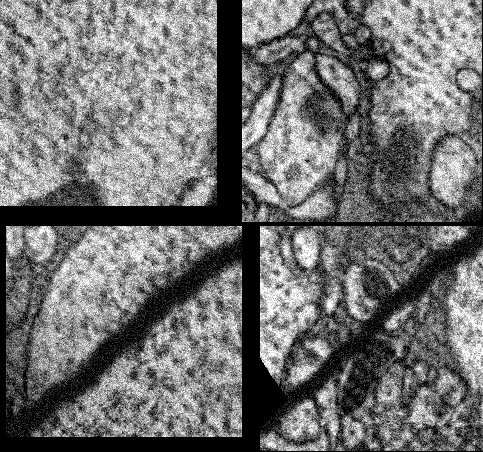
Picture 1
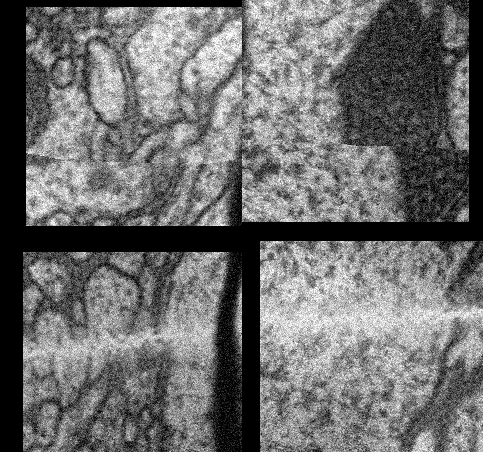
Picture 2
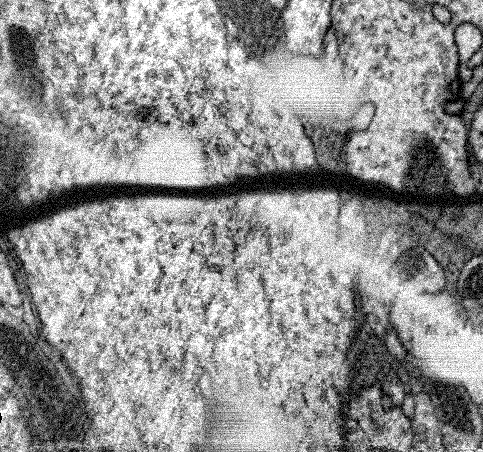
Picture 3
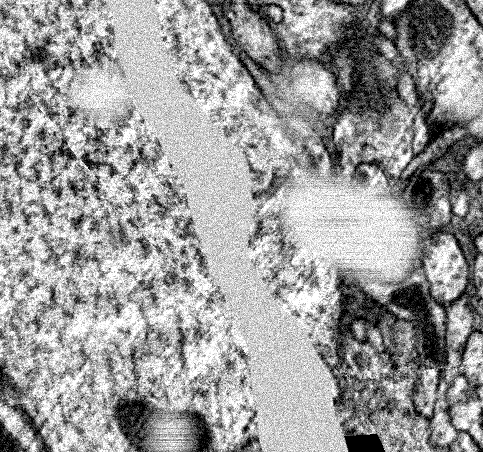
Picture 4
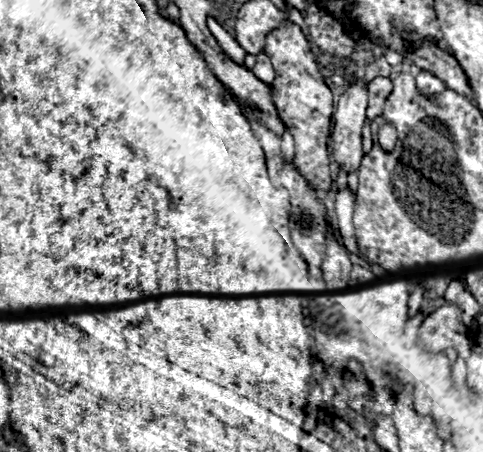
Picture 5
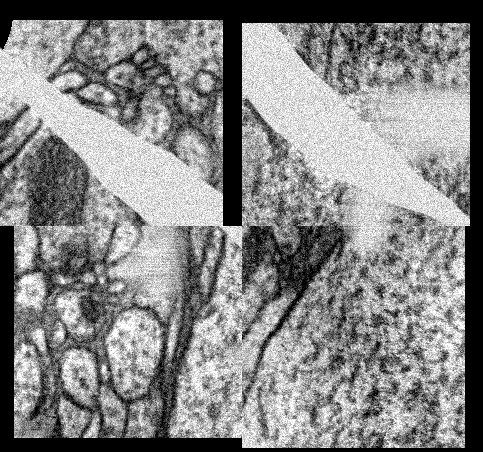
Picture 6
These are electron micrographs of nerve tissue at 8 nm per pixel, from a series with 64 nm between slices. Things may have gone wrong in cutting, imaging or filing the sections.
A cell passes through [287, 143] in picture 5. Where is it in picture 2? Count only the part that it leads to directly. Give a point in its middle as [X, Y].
[189, 109]

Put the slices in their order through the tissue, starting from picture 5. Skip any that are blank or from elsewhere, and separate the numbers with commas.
5, 2, 6, 4, 1, 3

